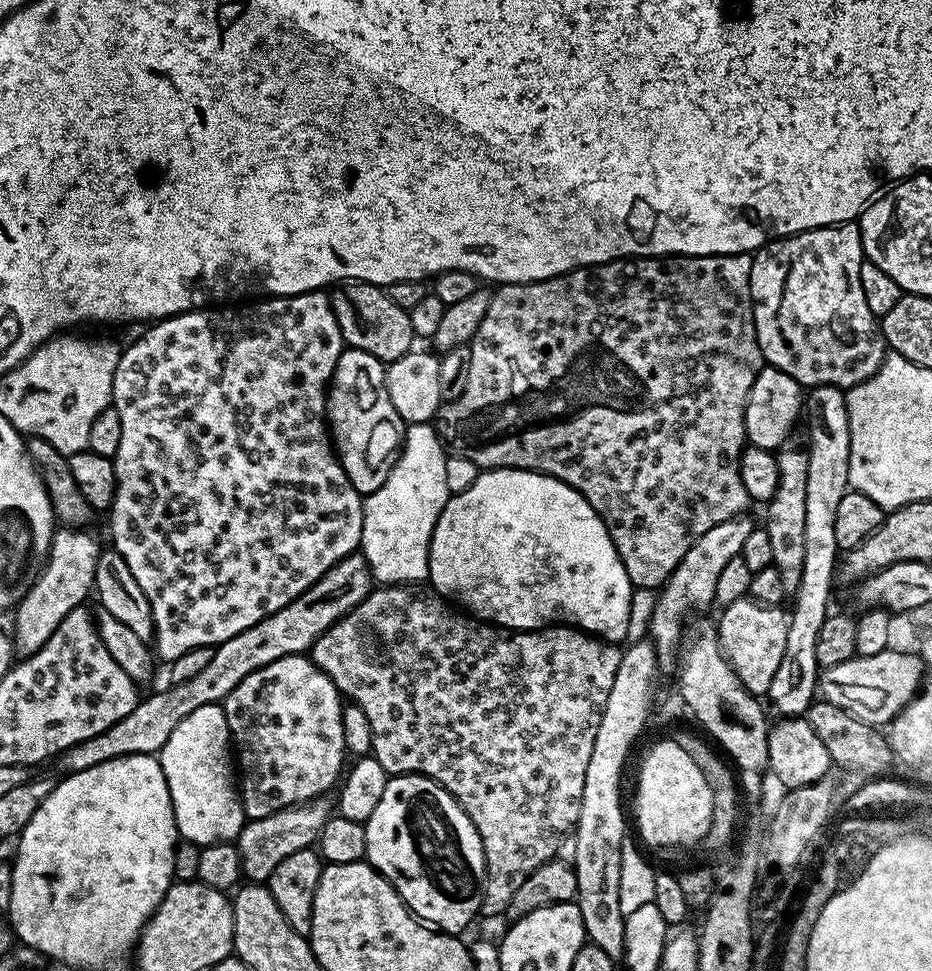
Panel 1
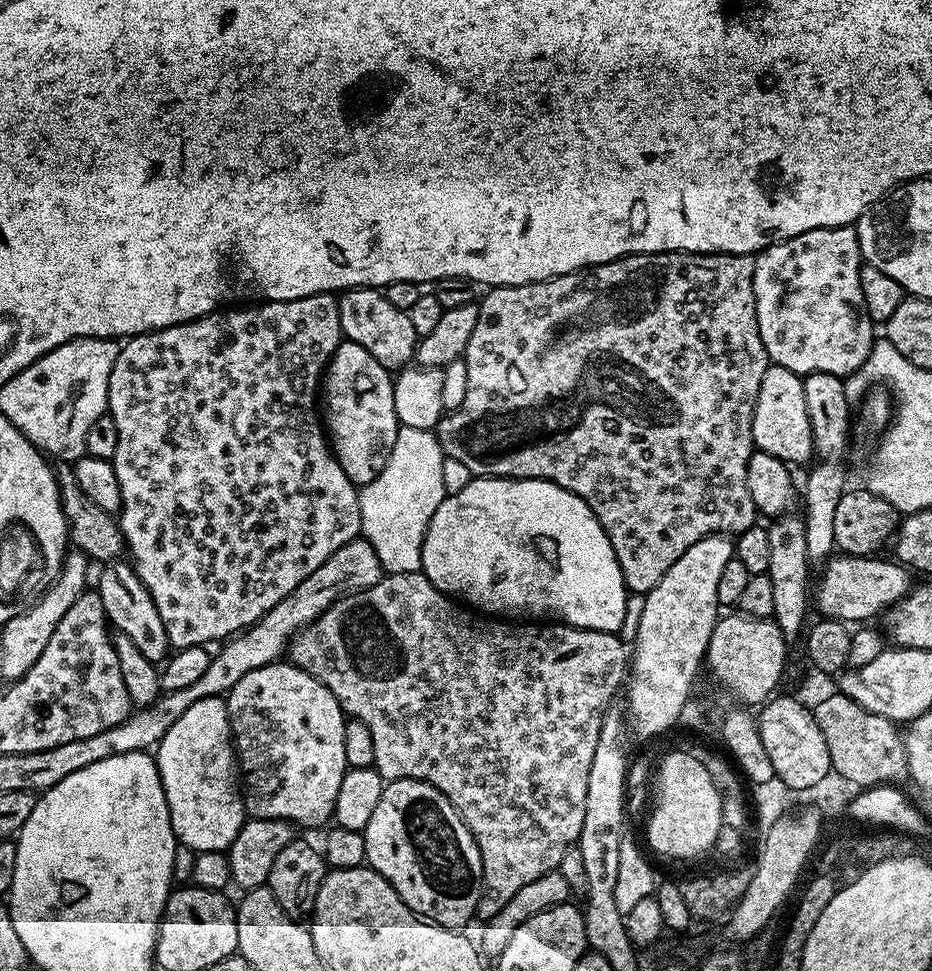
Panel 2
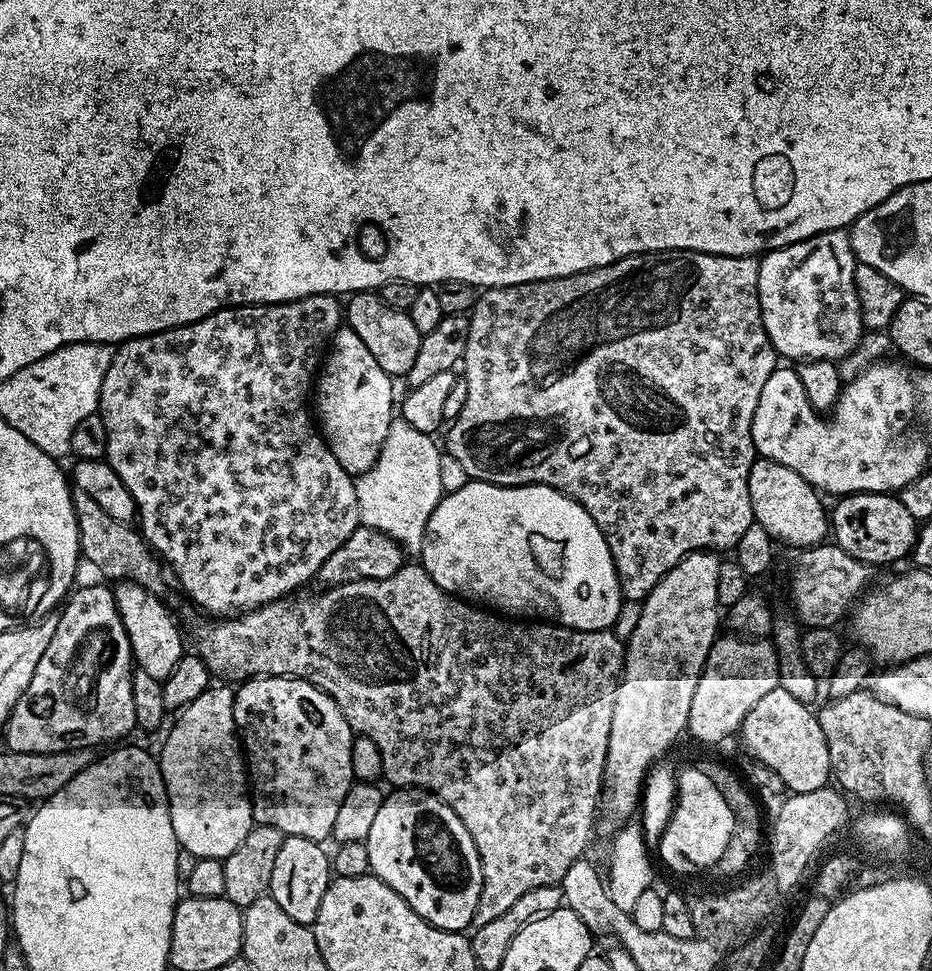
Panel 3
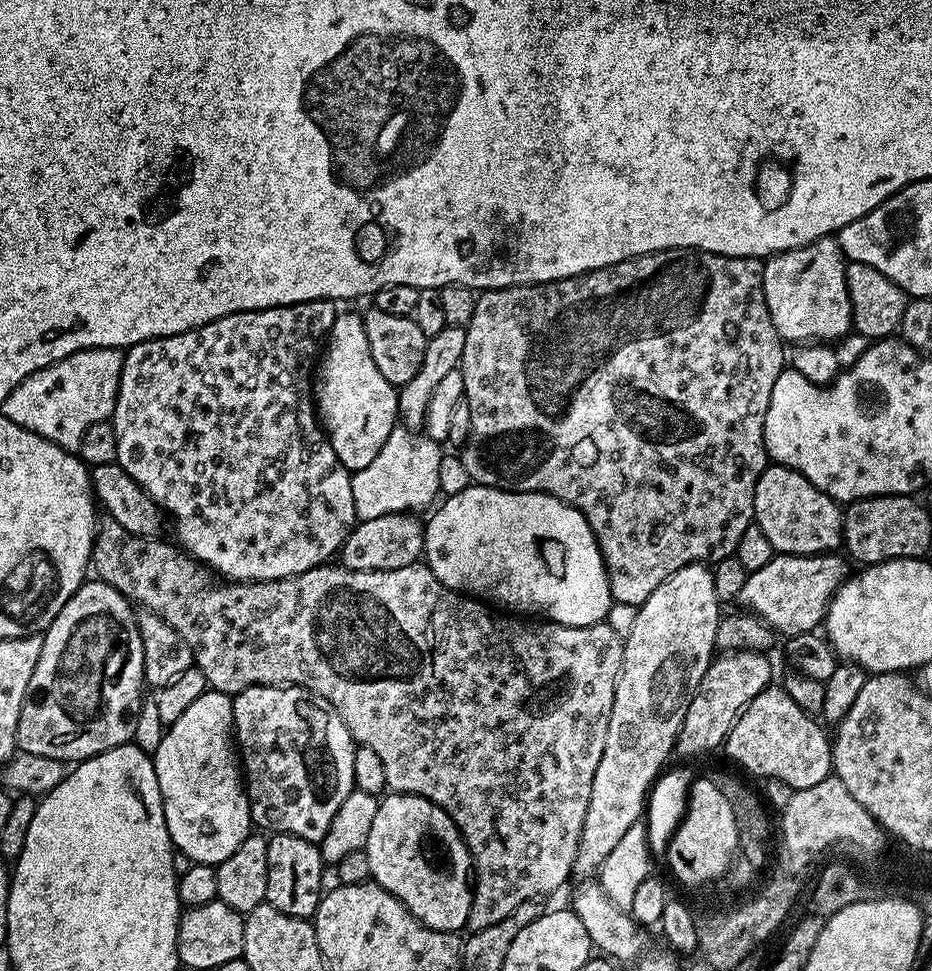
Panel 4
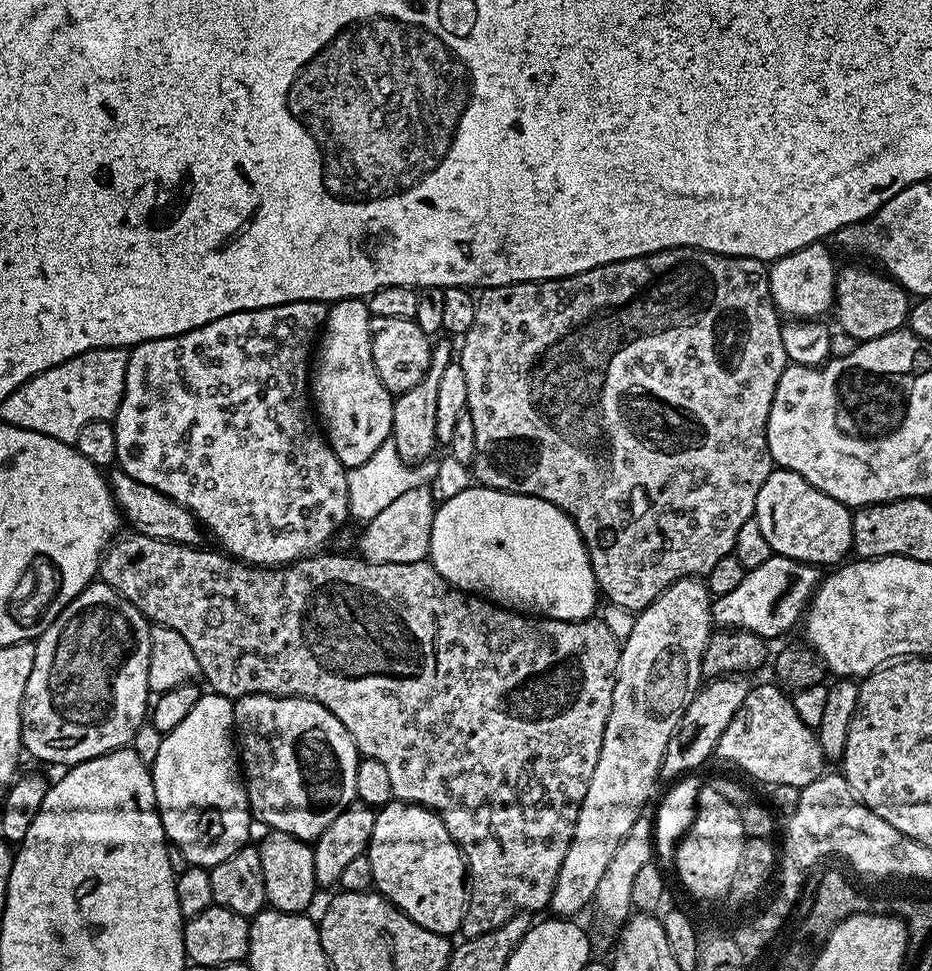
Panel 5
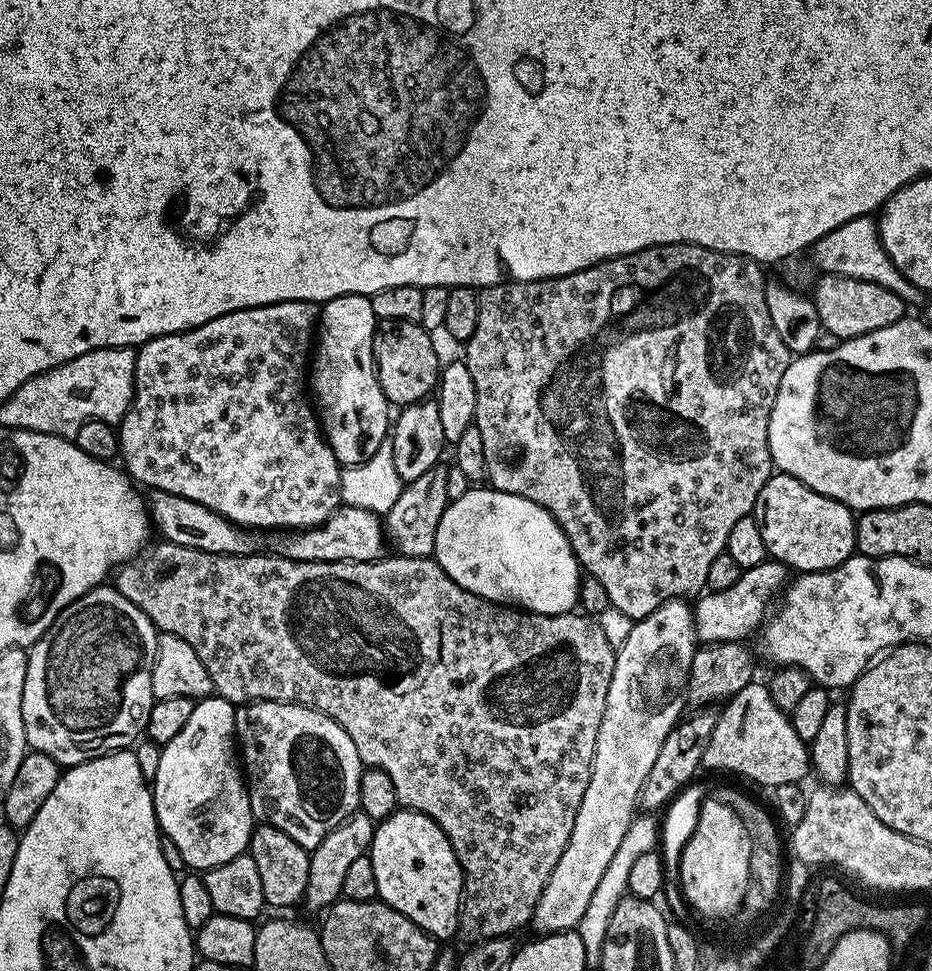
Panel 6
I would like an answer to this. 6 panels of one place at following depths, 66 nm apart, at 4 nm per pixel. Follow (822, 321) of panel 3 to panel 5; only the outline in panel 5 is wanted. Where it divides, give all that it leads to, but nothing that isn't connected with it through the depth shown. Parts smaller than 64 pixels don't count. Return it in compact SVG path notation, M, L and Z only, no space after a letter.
M817 242L794 250L790 254L786 254L780 260L771 261L768 268L768 285L770 286L770 294L772 301L776 303L776 311L788 318L797 320L814 320L823 317L823 312L831 313L834 308L836 298L836 273L838 264L832 261L830 253L824 249L823 243Z

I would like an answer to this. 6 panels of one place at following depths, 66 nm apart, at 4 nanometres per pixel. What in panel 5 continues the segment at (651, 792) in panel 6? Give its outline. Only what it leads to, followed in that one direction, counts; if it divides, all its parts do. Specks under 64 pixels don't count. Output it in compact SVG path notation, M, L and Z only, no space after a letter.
M743 675L718 676L709 679L697 692L696 697L686 706L678 726L674 726L674 734L670 734L670 742L666 742L666 750L660 767L660 780L675 782L681 777L695 773L708 759L713 759L716 743L720 740L722 730L730 726L730 718L738 714L738 706L746 698L750 687Z

